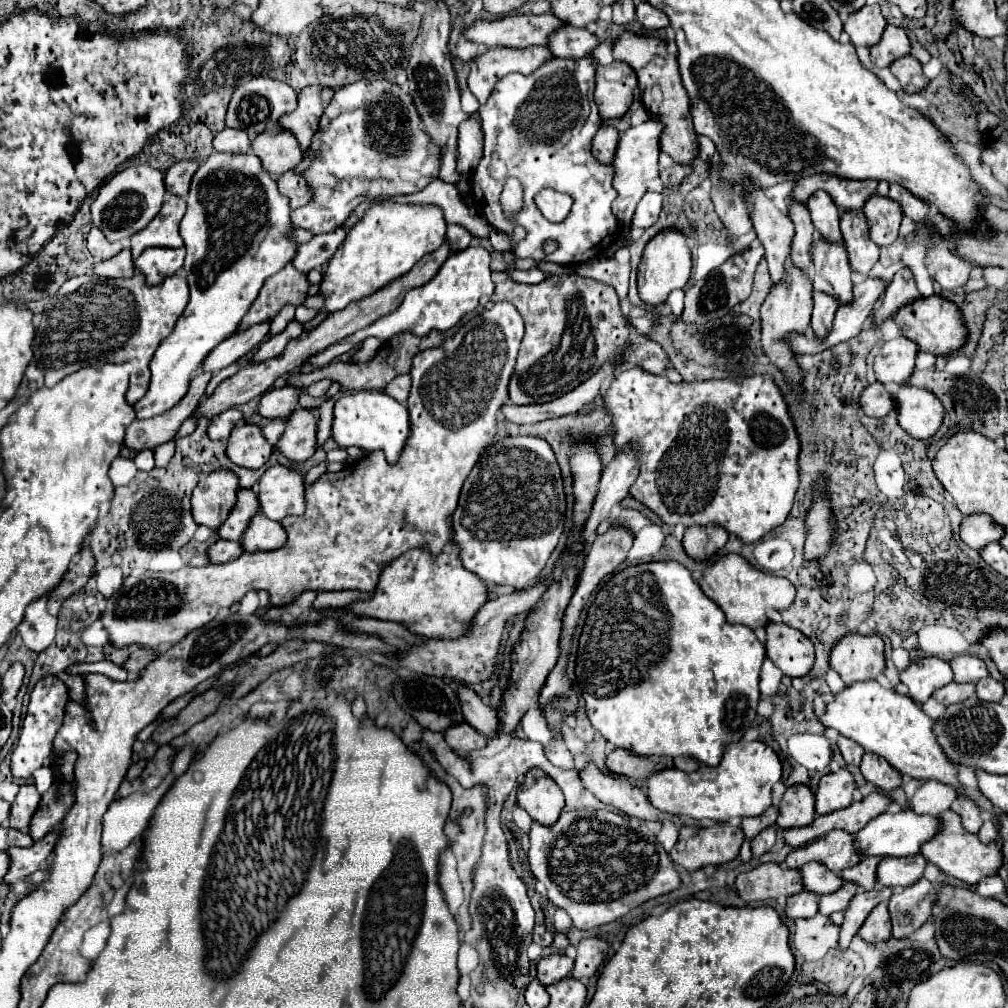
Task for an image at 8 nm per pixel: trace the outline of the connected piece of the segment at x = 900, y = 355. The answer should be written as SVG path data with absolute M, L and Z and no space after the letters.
M905 336L885 342L879 354L875 356L873 368L875 368L877 380L881 384L889 384L889 382L905 384L913 374L917 352L919 352L919 346Z

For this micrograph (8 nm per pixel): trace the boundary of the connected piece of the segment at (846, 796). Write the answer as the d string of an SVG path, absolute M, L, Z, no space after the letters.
M845 768L825 774L819 780L819 788L815 794L817 814L829 814L847 808L853 802L853 790L855 790L853 774L847 772Z

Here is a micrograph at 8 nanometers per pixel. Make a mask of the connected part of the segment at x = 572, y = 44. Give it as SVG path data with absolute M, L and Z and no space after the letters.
M571 26L557 28L547 38L547 46L549 46L551 54L559 56L559 58L585 56L587 52L595 50L597 44L599 44L597 36L591 34L587 28L571 28Z

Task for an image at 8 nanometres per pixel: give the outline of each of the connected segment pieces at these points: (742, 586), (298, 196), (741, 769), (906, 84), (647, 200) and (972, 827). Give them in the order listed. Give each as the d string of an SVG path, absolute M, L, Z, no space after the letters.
M727 554L715 560L705 572L703 578L699 580L701 590L719 604L719 608L725 612L729 624L743 624L749 626L751 630L755 628L765 628L769 624L767 610L787 610L791 608L795 600L795 586L781 576L765 574L757 568L753 568L743 556L739 554Z
M295 172L281 174L277 178L277 186L279 186L279 194L289 198L291 208L299 208L311 200L311 190L303 180L303 174L295 174Z
M741 740L731 744L723 754L723 760L715 768L699 766L697 772L685 774L681 770L663 770L657 772L651 782L647 782L647 798L651 804L667 814L687 816L693 820L715 820L727 822L735 816L761 816L771 802L771 788L781 780L781 762L779 756L763 742Z
M903 56L903 58L895 60L889 66L889 70L901 82L901 88L905 92L921 92L921 90L925 90L927 82L929 82L921 70L921 62L913 56Z
M647 192L641 202L637 204L637 210L633 214L633 222L631 222L631 228L633 230L645 230L649 226L653 226L659 218L659 212L661 212L661 194L653 194L653 192Z
M957 798L957 800L951 804L951 810L961 816L963 828L965 828L967 832L971 832L971 834L977 834L977 832L979 832L983 820L981 820L979 808L975 806L973 800L959 800L959 798Z

